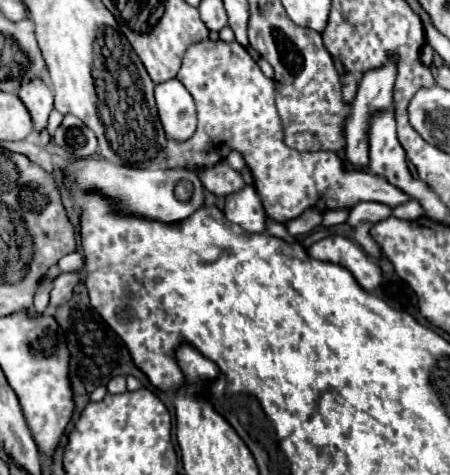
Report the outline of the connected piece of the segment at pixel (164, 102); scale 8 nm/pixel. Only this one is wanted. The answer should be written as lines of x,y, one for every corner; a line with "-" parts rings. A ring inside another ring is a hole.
176,78
156,86
158,116
164,126
166,138
186,142
196,130
196,108
190,92

